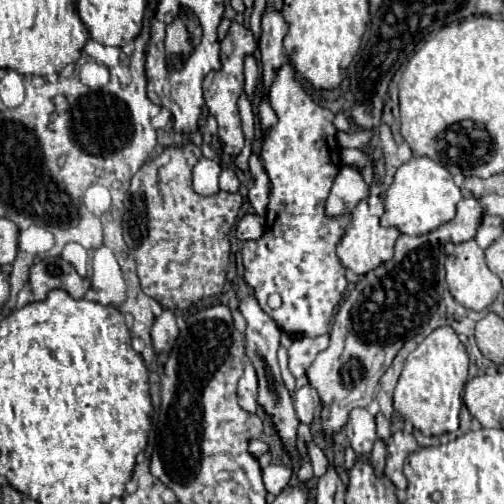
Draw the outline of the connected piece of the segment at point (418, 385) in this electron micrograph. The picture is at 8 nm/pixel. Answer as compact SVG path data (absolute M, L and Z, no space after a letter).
M451 326L433 330L405 360L405 368L395 386L395 410L425 436L457 432L467 368L469 356L455 330Z

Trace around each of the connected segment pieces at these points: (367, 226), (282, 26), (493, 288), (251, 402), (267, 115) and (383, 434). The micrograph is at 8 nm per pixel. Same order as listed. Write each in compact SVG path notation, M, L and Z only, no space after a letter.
M369 196L357 204L357 208L351 214L351 224L345 230L345 236L337 244L337 258L341 264L355 274L367 274L369 270L375 270L379 264L391 260L395 240L399 238L397 228L383 228L379 224L379 218L383 214L383 202L379 196Z
M267 8L261 20L261 68L263 68L263 86L265 92L269 90L271 82L277 76L277 70L283 66L285 56L283 56L283 38L287 34L287 22L283 20L283 14L277 12L275 8Z
M469 240L469 242L463 242L463 244L457 244L453 254L447 256L445 260L445 270L447 270L447 286L449 286L449 292L453 294L453 298L469 308L469 310L475 310L475 312L481 312L485 308L489 308L497 294L503 290L501 286L501 280L497 274L493 274L487 264L485 264L485 254L483 250L477 246L475 240Z
M251 362L245 364L245 374L239 380L239 406L249 414L257 410L257 376Z
M263 98L263 100L259 102L259 124L261 124L263 134L265 134L271 126L277 124L277 114L275 114L275 110L269 106L269 100L267 100L267 98Z
M378 413L375 417L377 427L377 437L387 442L392 435L391 423L388 421L382 413Z

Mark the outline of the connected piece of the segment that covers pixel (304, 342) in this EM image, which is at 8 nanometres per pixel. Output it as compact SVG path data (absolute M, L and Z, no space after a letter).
M317 336L317 338L301 338L301 340L293 340L293 344L289 346L289 370L295 378L305 376L307 368L311 366L311 362L315 360L315 356L325 350L329 346L329 336Z

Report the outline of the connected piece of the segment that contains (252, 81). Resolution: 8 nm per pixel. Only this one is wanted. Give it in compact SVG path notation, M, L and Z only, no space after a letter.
M249 54L249 56L245 56L245 92L247 92L249 100L253 100L253 96L255 96L257 78L259 78L257 62L255 62L255 58Z

